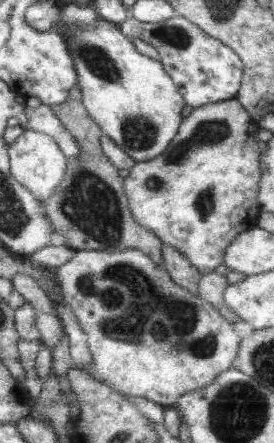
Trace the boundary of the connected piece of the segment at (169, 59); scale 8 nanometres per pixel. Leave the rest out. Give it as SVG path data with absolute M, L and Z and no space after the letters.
M129 17L119 27L126 38L138 37L155 47L160 55L158 61L175 82L187 105L197 108L232 99L239 91L244 70L241 58L228 45L205 33L186 17L172 17L159 23L143 23Z

